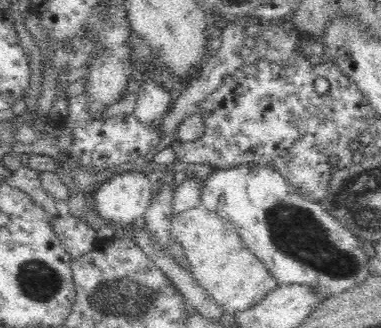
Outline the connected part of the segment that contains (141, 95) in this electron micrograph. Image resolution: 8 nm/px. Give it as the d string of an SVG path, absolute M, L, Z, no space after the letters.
M142 79L142 86L136 96L136 105L131 116L143 124L154 124L161 120L173 102L175 93L153 81Z

